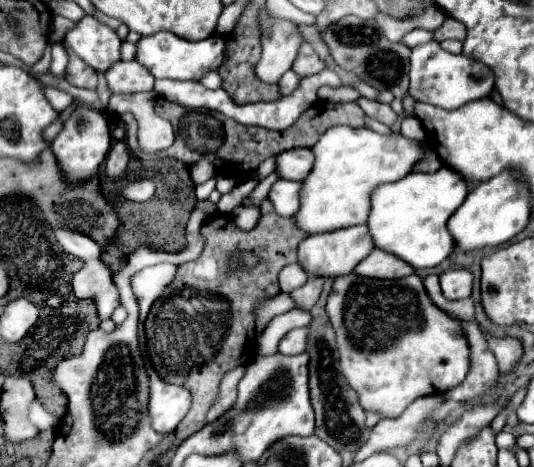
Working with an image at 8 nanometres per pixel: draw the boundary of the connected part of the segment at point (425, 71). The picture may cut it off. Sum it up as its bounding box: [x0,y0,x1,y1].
[408,40,494,110]

